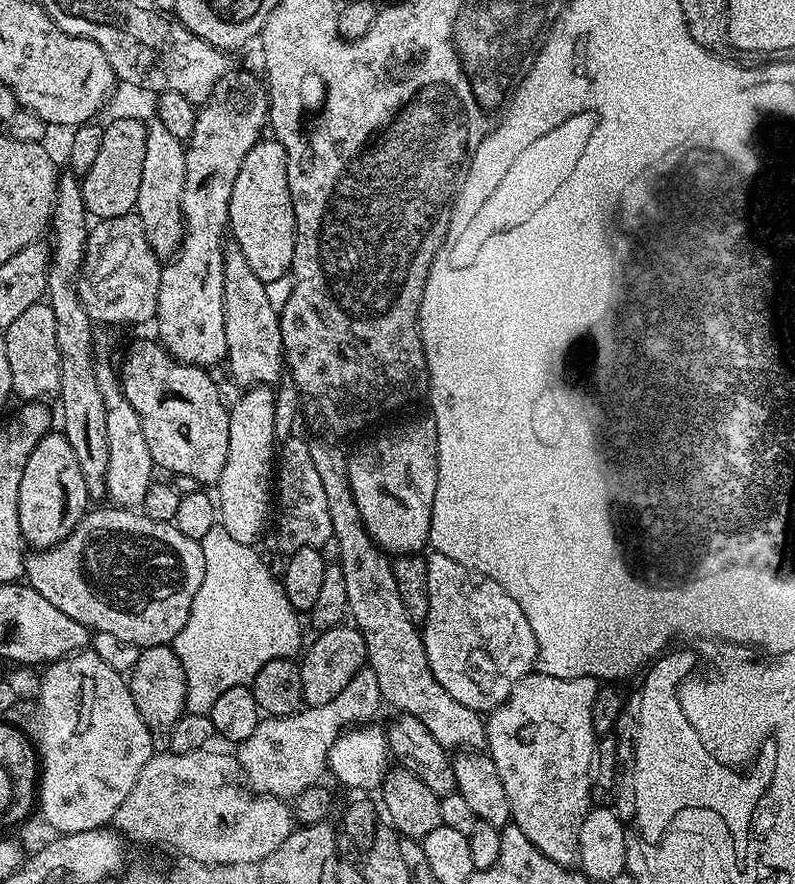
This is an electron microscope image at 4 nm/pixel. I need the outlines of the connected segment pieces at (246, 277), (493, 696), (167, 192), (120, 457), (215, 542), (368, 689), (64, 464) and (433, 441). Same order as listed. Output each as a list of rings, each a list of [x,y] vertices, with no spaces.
[[[234,242],[224,245],[222,266],[222,298],[226,322],[226,365],[232,376],[243,386],[272,386],[279,381],[286,368],[280,314],[266,298],[266,284],[250,270],[242,250]]]
[[[429,551],[426,556],[430,610],[422,625],[424,649],[434,678],[470,710],[487,714],[512,693],[512,687],[533,671],[536,639],[522,606],[494,578]]]
[[[151,107],[144,108],[141,112],[136,108],[124,108],[122,115],[147,122],[146,159],[142,165],[142,186],[138,186],[138,198],[134,211],[142,218],[146,238],[157,256],[171,258],[180,251],[180,244],[184,241],[182,186],[186,182],[185,141],[174,138],[174,134],[166,130],[166,126],[160,119],[153,118],[154,112]]]
[[[97,363],[98,390],[102,390],[102,402],[106,402],[106,442],[110,446],[110,462],[106,470],[107,499],[121,508],[135,509],[143,505],[146,490],[154,483],[154,465],[150,446],[146,446],[146,434],[142,434],[142,422],[130,406],[126,394],[120,391],[120,378],[115,367]]]
[[[220,526],[212,528],[210,534],[199,541],[206,558],[206,578],[202,578],[202,586],[198,586],[198,594],[194,594],[190,618],[186,618],[186,626],[176,635],[174,649],[187,681],[185,709],[192,713],[208,713],[223,691],[236,685],[251,685],[266,662],[291,660],[301,651],[301,617],[289,606],[283,583],[266,570],[260,552],[253,545],[230,538]]]
[[[362,667],[354,678],[350,678],[350,683],[346,685],[346,690],[338,694],[326,706],[307,706],[295,712],[293,716],[269,716],[261,719],[260,725],[250,734],[250,738],[239,741],[240,756],[238,755],[238,767],[246,781],[247,787],[261,796],[279,796],[281,798],[295,798],[302,794],[302,790],[319,785],[320,775],[328,768],[328,755],[334,746],[334,742],[340,737],[340,733],[353,726],[369,725],[376,716],[376,711],[382,708],[382,697],[378,678],[374,670],[370,667]]]
[[[52,430],[34,446],[22,470],[18,491],[18,526],[23,543],[32,550],[53,548],[74,531],[89,508],[86,478],[82,478],[78,458],[74,458],[70,442],[66,442],[59,431]]]
[[[424,412],[392,425],[376,437],[371,444],[349,457],[348,477],[355,505],[358,506],[363,524],[377,545],[393,555],[419,553],[428,544],[428,534],[437,492],[437,422],[431,413]]]

